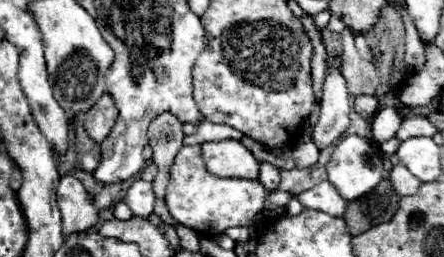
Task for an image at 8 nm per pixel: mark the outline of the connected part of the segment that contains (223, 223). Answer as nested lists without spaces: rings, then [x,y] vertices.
[[[191,145],[183,147],[171,165],[165,203],[177,223],[197,231],[203,237],[219,237],[229,227],[247,225],[255,213],[263,211],[265,197],[267,191],[259,181],[221,179],[211,175],[201,159],[201,147]]]

